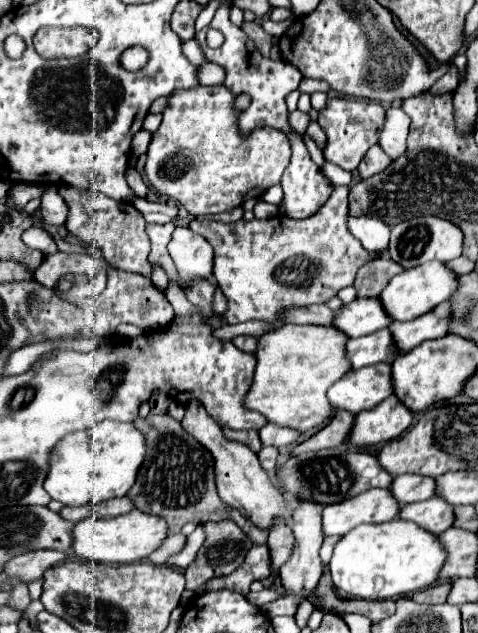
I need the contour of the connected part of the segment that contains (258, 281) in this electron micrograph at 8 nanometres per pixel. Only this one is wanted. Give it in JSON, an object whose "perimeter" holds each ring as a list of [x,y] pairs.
{"perimeter":[[[337,186],[331,198],[321,206],[321,210],[305,220],[295,220],[289,216],[273,216],[267,220],[239,220],[235,224],[223,224],[217,220],[193,220],[189,228],[195,234],[201,234],[215,250],[213,276],[221,286],[223,294],[229,300],[229,308],[223,314],[229,324],[239,324],[247,320],[261,320],[275,324],[289,308],[301,308],[311,304],[329,302],[337,292],[355,282],[357,270],[369,260],[377,258],[381,252],[367,252],[357,238],[353,238],[347,229],[349,188]]]}

